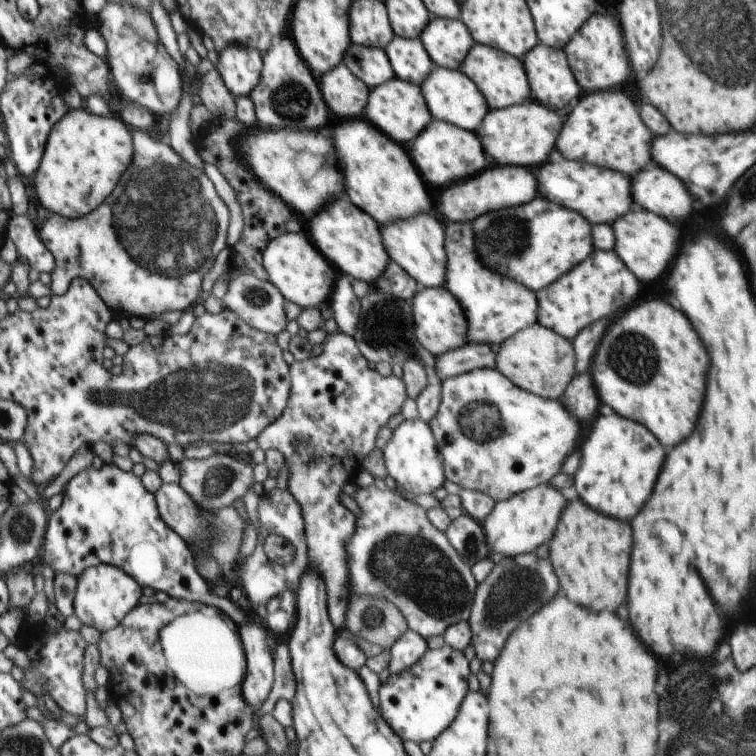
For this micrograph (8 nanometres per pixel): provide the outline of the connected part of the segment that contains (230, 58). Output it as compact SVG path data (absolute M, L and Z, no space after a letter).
M232 45L218 53L215 68L236 98L250 96L260 82L262 54L250 46Z

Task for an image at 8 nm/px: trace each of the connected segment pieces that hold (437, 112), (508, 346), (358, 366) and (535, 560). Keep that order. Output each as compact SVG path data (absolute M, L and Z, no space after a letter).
M435 66L430 76L419 87L428 110L432 114L432 119L455 124L462 130L475 132L482 126L482 120L490 112L490 106L486 104L484 94L478 90L478 86L470 78L459 70Z
M536 322L501 342L496 369L522 390L557 400L576 374L576 354L570 340Z
M340 330L334 334L328 333L321 345L323 352L320 356L294 361L289 365L291 389L288 406L282 416L266 426L255 439L262 450L278 450L285 458L290 474L287 490L300 504L305 522L308 566L318 572L326 584L328 614L335 628L340 630L346 626L346 610L352 599L346 543L356 532L356 516L341 502L343 488L355 482L363 470L366 457L376 448L376 437L382 426L386 426L390 418L401 412L402 404L408 400L408 396L403 379L393 374L382 376L376 369L369 368L353 336Z
M537 552L502 558L492 572L482 582L477 583L474 593L474 604L468 622L476 658L481 663L496 662L510 634L516 632L522 622L532 618L558 590L558 578L550 562L546 558L540 558Z

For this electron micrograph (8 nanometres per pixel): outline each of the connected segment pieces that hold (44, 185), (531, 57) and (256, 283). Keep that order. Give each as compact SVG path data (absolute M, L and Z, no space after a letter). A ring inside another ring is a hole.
M84 106L71 109L64 118L60 119L60 122L52 126L52 132L48 134L44 156L34 176L34 188L38 200L44 208L48 208L54 214L69 219L85 217L113 194L118 181L128 170L130 160L132 160L132 136L130 136L130 130L120 120L116 120L116 116L114 118L94 116L94 114L88 114Z
M539 43L530 50L522 59L526 76L528 76L528 86L530 86L532 100L538 101L544 106L552 108L561 113L565 113L583 93L581 86L578 84L570 64L563 49L555 49Z
M237 272L236 276L228 280L228 290L224 295L223 304L230 312L234 312L238 318L242 318L248 326L262 332L277 335L286 330L288 320L285 313L286 298L272 282L260 280L253 274Z

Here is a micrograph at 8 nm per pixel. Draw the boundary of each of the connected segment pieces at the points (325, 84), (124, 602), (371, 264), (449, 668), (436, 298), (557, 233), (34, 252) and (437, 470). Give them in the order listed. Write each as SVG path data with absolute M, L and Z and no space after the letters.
M344 63L317 79L328 109L336 116L342 116L344 120L365 118L371 90Z
M98 564L90 566L84 574L76 577L74 612L82 625L96 628L101 633L116 629L125 617L134 610L140 598L140 583L126 574L121 567Z
M345 196L328 202L312 220L310 236L314 246L324 255L339 274L374 284L390 264L390 256L382 244L379 223L367 212L360 210Z
M446 644L435 650L428 649L410 670L396 676L391 674L384 684L380 683L380 714L403 741L430 742L450 728L458 716L460 705L469 691L470 673L470 664L463 652Z
M447 288L419 289L412 298L414 334L418 342L434 357L450 350L458 350L468 344L468 320L460 302Z
M540 196L518 208L505 208L500 214L498 214L498 210L486 212L472 221L474 248L478 250L478 258L482 258L482 264L488 270L496 270L502 276L512 278L514 282L520 282L522 286L526 286L534 293L556 281L562 274L570 272L593 253L595 249L592 227L593 225L582 214L560 206L556 202L550 202L548 198L540 198Z
M14 216L8 224L8 238L16 246L17 258L24 260L40 273L51 273L56 266L56 260L38 236L27 216Z
M422 419L405 420L392 431L390 442L383 448L384 464L388 475L392 476L397 486L404 491L433 495L433 492L443 486L446 476L442 454L438 450L438 442L432 434L429 423Z

